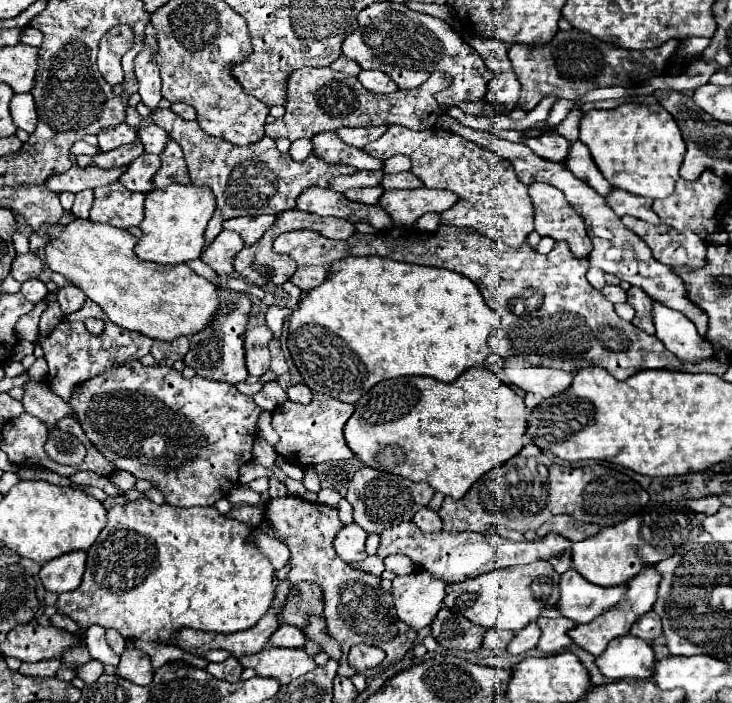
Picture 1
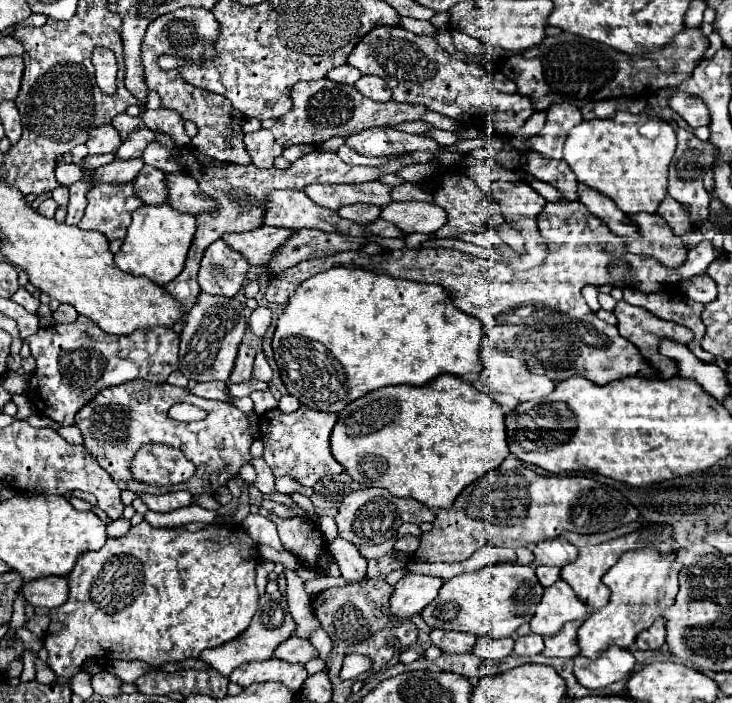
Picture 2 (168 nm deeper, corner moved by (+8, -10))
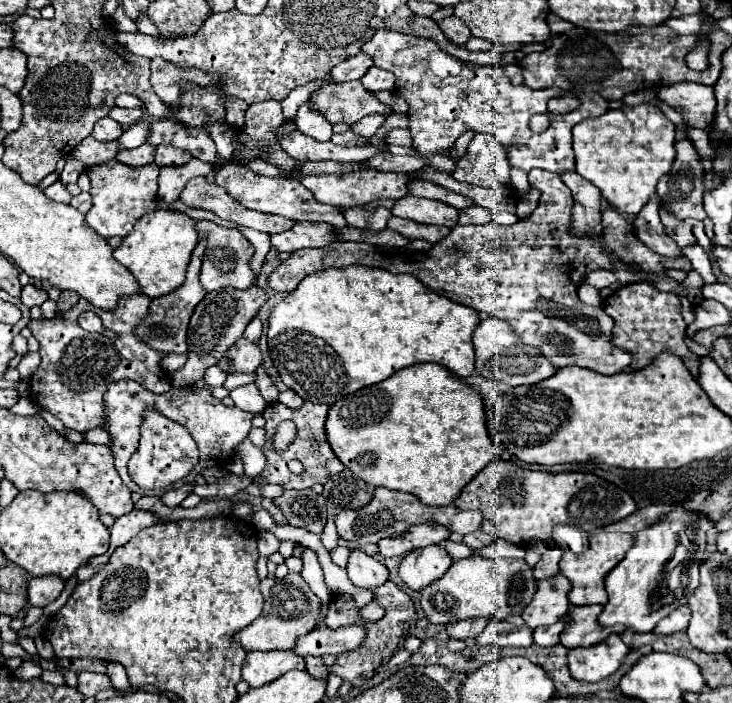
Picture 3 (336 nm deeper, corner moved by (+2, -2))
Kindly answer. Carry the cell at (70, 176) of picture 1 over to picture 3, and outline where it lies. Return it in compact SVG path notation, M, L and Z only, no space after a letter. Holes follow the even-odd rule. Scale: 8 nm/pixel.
M144 143L136 149L128 149L128 151L120 151L116 155L116 159L120 163L126 163L126 165L132 165L132 167L144 167L144 165L150 165L154 161L154 151L156 147L152 147L150 143Z

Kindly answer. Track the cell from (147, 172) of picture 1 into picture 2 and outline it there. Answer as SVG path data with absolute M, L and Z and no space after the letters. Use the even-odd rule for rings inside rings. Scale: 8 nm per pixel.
M144 165L140 175L134 181L136 195L146 205L162 205L168 201L168 185L166 185L166 173L160 169L154 169L150 165Z

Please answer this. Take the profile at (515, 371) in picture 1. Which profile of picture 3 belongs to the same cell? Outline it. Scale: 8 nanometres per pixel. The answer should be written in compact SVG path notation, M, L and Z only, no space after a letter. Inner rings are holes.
M486 317L474 331L474 349L476 349L476 371L488 379L508 383L512 387L518 385L534 385L556 373L556 369L544 359L544 355L536 353L534 347L528 347L516 339L514 331L508 329L508 323L502 319Z

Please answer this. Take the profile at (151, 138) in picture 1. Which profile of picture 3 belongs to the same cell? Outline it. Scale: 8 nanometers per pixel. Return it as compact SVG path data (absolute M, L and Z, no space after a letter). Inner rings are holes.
M158 145L156 147L156 163L162 165L184 165L192 159L192 153L186 149L176 149L170 145Z

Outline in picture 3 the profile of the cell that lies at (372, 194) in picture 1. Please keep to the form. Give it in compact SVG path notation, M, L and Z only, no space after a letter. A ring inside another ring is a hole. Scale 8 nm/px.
M352 207L344 211L348 227L358 227L358 229L386 229L386 221L392 217L388 207Z

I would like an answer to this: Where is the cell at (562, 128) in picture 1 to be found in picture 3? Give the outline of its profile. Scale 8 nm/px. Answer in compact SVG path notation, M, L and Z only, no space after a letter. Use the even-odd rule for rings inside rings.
M380 29L374 33L374 37L364 43L362 51L366 55L372 57L374 65L380 69L388 69L390 73L396 75L396 93L400 97L404 97L410 105L410 133L414 139L414 149L420 153L430 153L430 151L440 151L446 147L452 147L454 141L468 129L474 131L486 131L486 133L496 133L500 143L506 147L506 157L512 165L530 171L532 167L540 167L552 173L560 173L566 169L574 169L574 155L572 155L572 127L578 121L584 121L588 117L596 117L602 115L608 109L608 101L600 99L600 95L592 95L592 93L576 93L576 99L580 101L580 105L564 115L556 115L550 113L546 109L548 99L554 97L552 89L544 89L544 91L534 91L530 87L524 85L512 85L510 79L504 75L504 69L500 65L472 65L472 63L464 63L460 59L454 59L452 55L448 55L446 51L440 49L438 43L434 43L432 39L424 39L424 37L416 37L416 35L406 35L406 33L398 33L392 29ZM532 113L546 113L550 119L550 127L544 133L534 133L528 127L528 119L532 117Z

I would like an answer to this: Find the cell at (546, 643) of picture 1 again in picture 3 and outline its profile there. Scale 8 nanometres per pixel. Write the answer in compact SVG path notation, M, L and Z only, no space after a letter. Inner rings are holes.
M592 605L592 607L572 607L572 611L566 615L568 623L560 635L560 645L564 645L566 649L574 649L574 647L592 647L594 643L600 643L602 639L606 639L612 633L622 633L620 627L612 627L612 629L602 629L596 619L600 615L602 607L600 605Z

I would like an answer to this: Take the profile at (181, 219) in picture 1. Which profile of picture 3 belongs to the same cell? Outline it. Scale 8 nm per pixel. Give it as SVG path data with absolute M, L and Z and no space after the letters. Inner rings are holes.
M156 209L134 223L134 231L124 237L122 245L114 251L114 257L138 279L142 293L154 299L178 289L184 283L186 267L196 243L198 231L192 217L174 209Z

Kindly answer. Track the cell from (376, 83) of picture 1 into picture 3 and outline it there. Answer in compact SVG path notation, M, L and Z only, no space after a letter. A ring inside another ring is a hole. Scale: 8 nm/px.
M370 67L362 77L362 85L370 91L394 91L394 75L380 67Z

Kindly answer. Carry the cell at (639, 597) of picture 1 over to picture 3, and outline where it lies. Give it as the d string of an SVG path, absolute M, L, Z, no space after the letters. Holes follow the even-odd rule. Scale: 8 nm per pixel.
M674 509L672 513L664 515L660 523L638 531L634 535L632 549L606 575L608 605L604 605L598 623L602 627L622 625L632 633L648 633L660 619L686 605L692 591L698 587L698 567L704 559L708 529L710 519L704 515ZM674 577L678 577L678 581Z

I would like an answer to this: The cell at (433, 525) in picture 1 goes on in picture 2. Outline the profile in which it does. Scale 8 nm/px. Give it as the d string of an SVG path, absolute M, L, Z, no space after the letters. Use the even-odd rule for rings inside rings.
M406 535L406 537L398 537L396 543L394 543L394 551L398 553L404 553L404 555L414 555L414 551L418 549L418 539L412 537L412 535Z

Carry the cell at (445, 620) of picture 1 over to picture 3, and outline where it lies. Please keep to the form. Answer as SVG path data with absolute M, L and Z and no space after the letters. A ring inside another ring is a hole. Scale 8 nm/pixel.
M466 619L466 621L456 621L448 625L448 635L452 639L476 639L484 627L488 625L488 619Z

